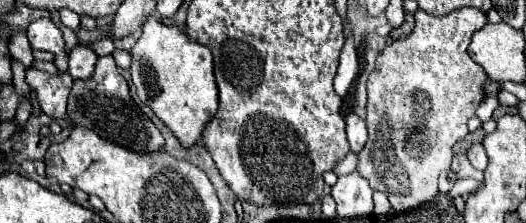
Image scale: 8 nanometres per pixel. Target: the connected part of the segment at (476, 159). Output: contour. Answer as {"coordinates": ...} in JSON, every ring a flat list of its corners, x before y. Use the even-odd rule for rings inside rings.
{"coordinates":[[481,143,473,145,469,149,467,157,471,164,477,169,484,170,488,164,488,158]]}

